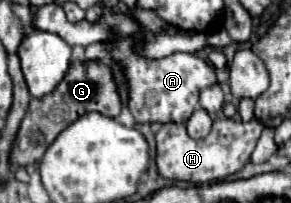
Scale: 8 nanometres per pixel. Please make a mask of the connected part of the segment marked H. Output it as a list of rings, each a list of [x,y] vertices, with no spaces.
[[[222,119],[214,121],[212,131],[204,139],[192,139],[186,133],[184,125],[166,123],[156,133],[156,165],[158,173],[166,179],[182,179],[192,183],[208,183],[224,179],[232,173],[244,169],[250,161],[250,155],[264,131],[264,125],[258,119],[250,121],[236,121],[236,119]]]

